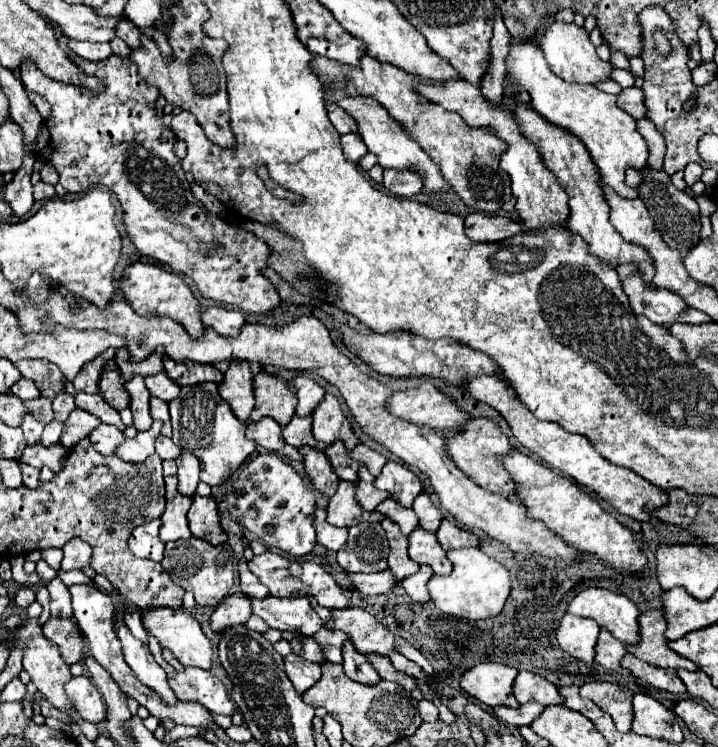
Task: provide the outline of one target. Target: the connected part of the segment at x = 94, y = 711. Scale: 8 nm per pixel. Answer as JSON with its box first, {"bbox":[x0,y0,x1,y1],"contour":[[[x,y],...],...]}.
{"bbox":[65,677,105,725],"contour":[[[73,677],[65,685],[65,693],[85,721],[91,721],[95,725],[101,725],[105,721],[105,701],[89,677]]]}

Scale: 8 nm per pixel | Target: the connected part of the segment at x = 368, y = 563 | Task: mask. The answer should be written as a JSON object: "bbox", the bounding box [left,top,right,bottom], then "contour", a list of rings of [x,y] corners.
{"bbox":[337,523,389,573],"contour":[[[359,523],[357,527],[349,527],[349,539],[341,551],[337,551],[337,563],[349,573],[379,573],[387,567],[389,543],[379,523]]]}

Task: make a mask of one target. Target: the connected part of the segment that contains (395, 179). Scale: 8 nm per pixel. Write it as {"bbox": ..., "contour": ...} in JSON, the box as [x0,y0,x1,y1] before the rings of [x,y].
{"bbox":[383,169,423,197],"contour":[[[385,169],[383,185],[399,197],[415,197],[423,187],[423,175],[413,169]]]}

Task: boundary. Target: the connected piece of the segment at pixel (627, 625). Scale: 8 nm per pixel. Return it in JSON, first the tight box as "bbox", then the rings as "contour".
{"bbox":[567,589,639,645],"contour":[[[585,589],[567,607],[567,613],[589,617],[625,645],[639,641],[639,609],[625,595],[607,589]]]}

